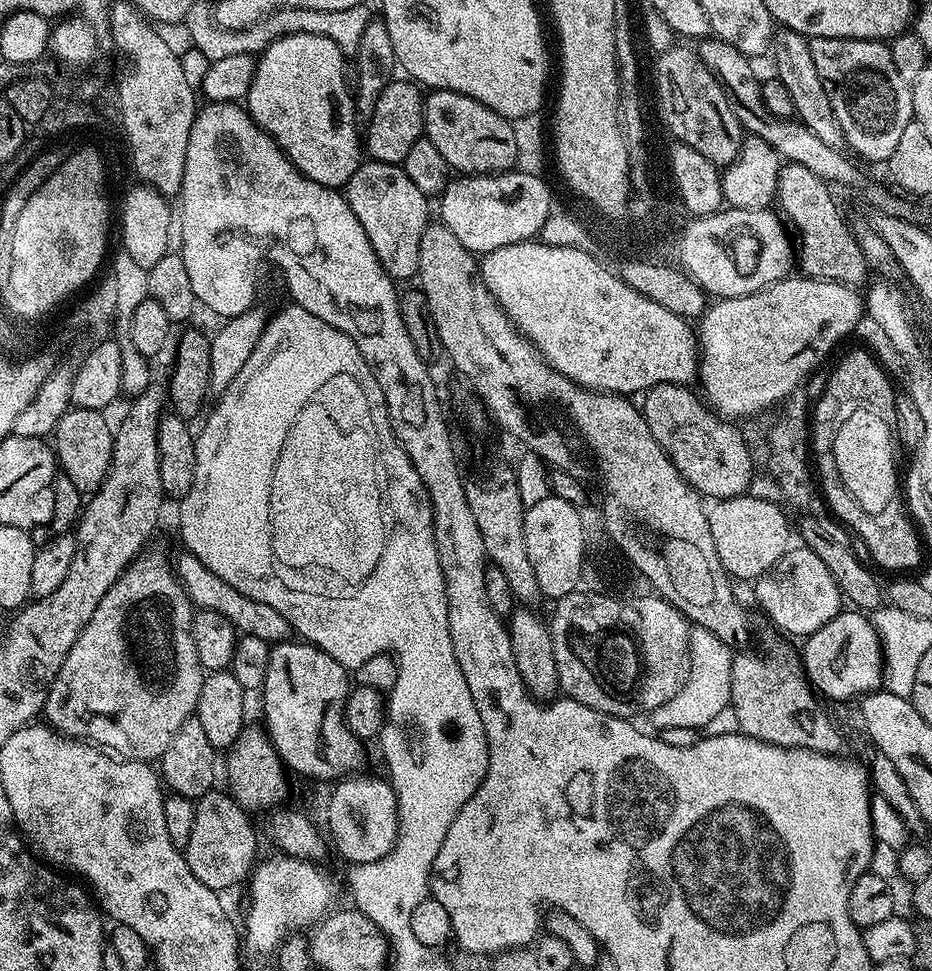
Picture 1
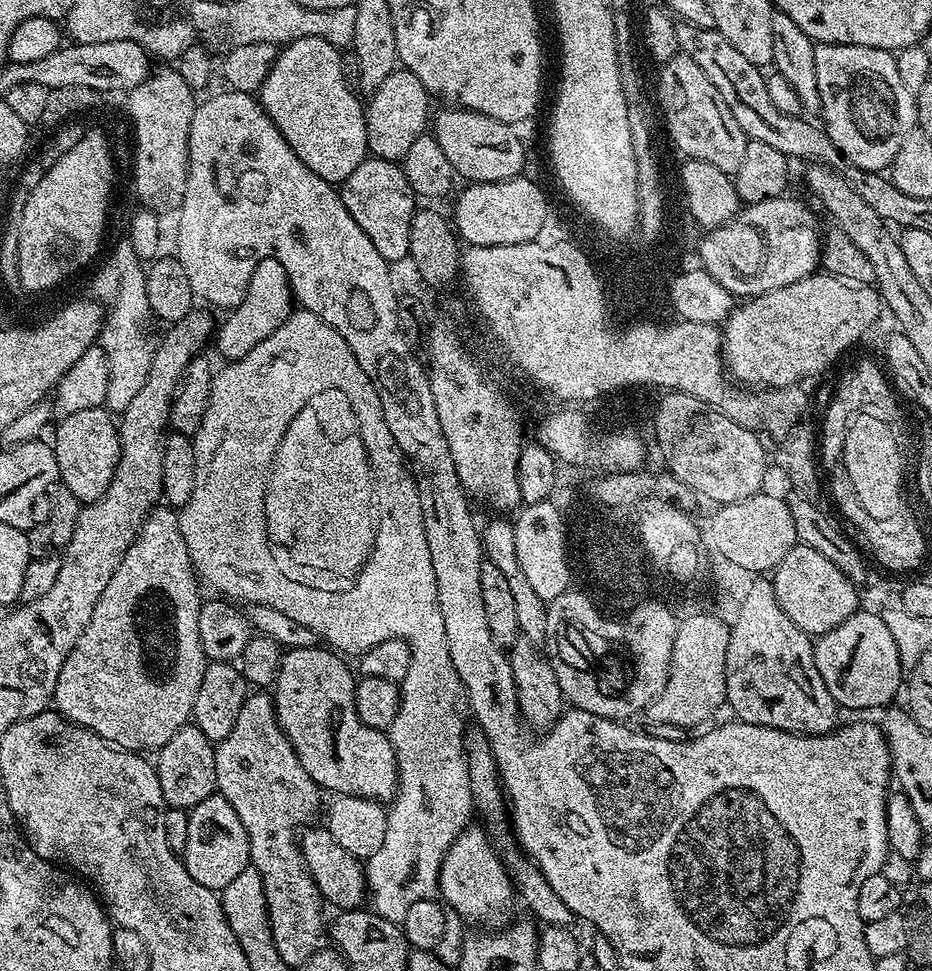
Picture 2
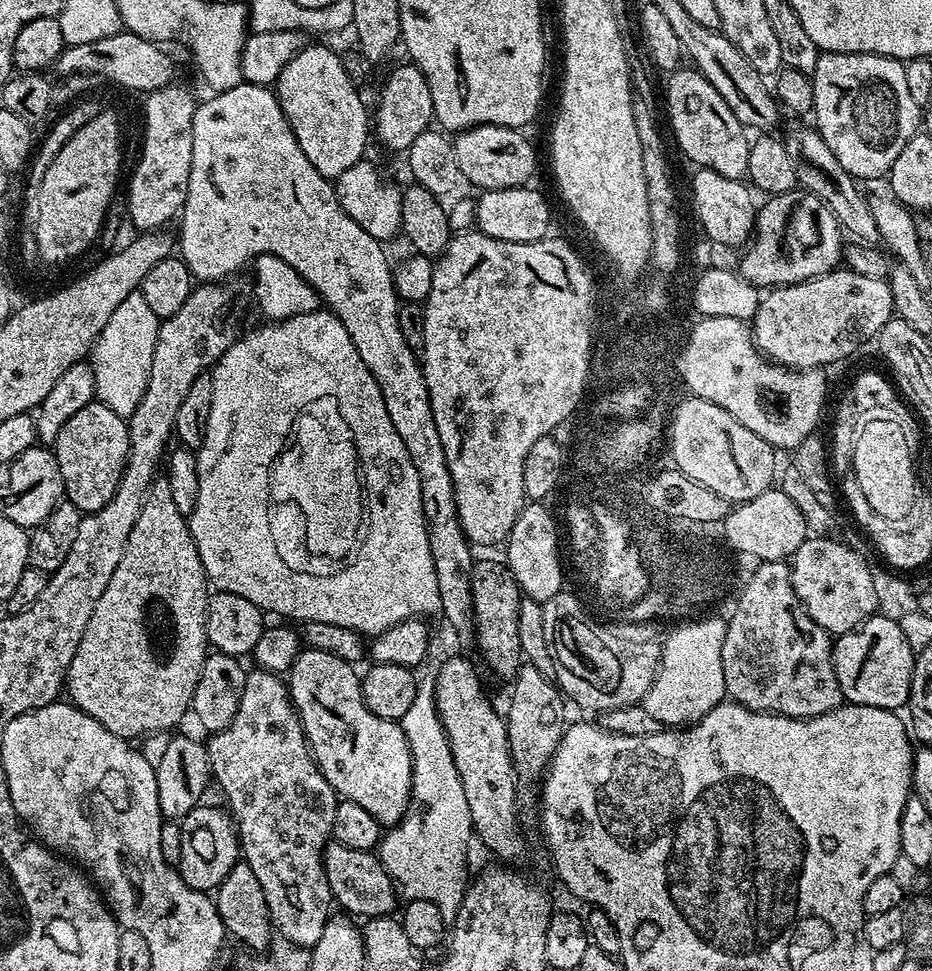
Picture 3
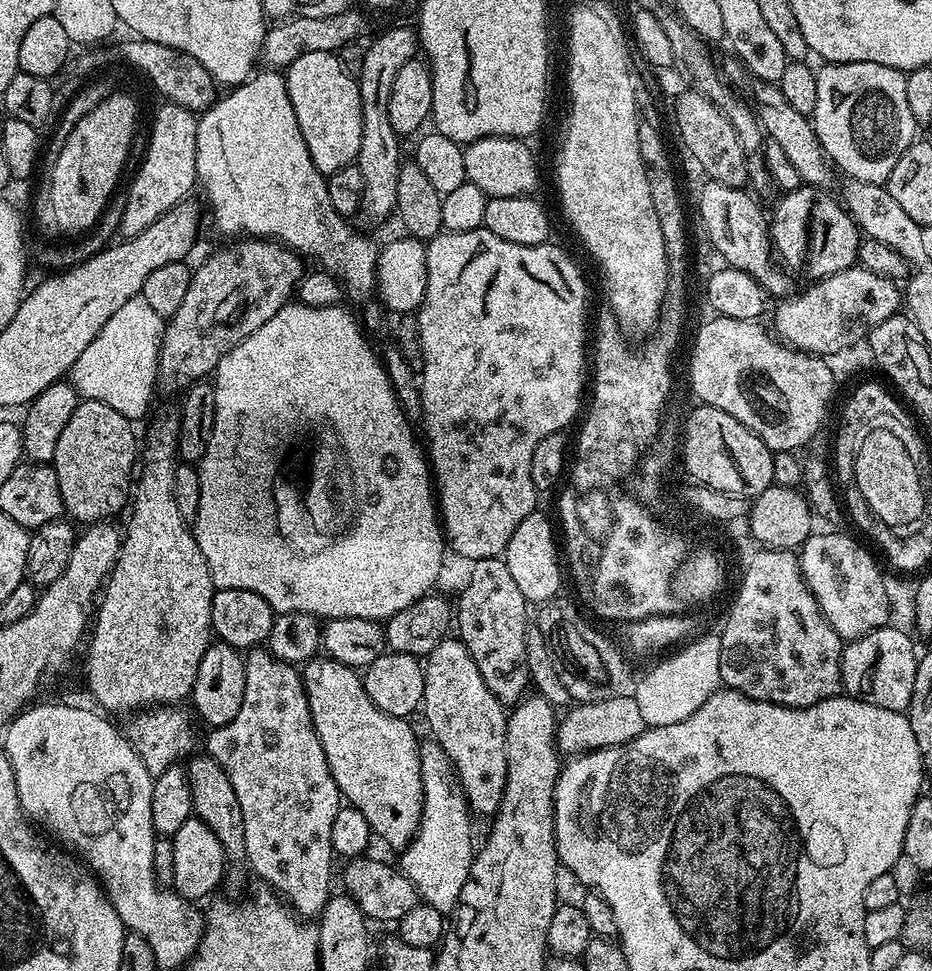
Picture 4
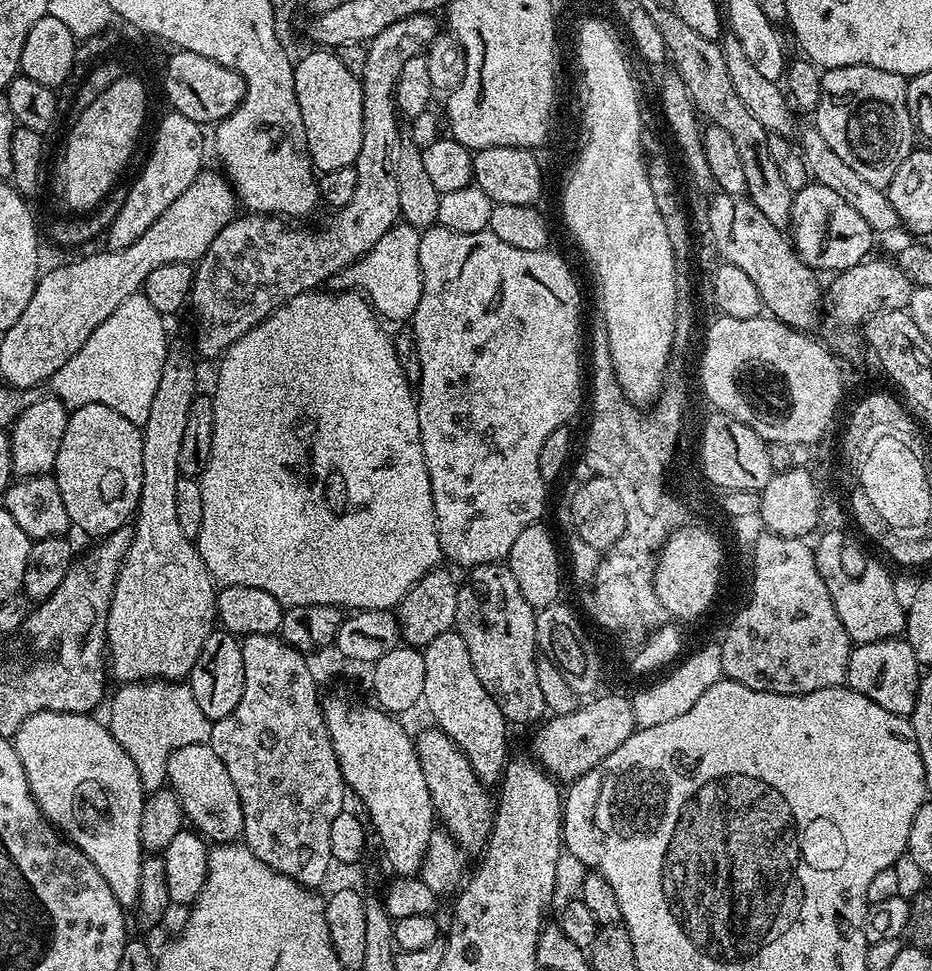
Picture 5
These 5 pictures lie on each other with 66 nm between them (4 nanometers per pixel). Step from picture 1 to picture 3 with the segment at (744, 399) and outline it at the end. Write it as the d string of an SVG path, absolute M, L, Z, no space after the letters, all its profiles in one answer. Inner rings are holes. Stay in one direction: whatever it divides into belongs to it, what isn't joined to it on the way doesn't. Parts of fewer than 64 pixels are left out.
M833 270L800 284L773 287L759 301L750 331L756 347L769 360L785 368L823 369L824 364L854 355L856 347L871 341L893 316L892 291L887 279Z

